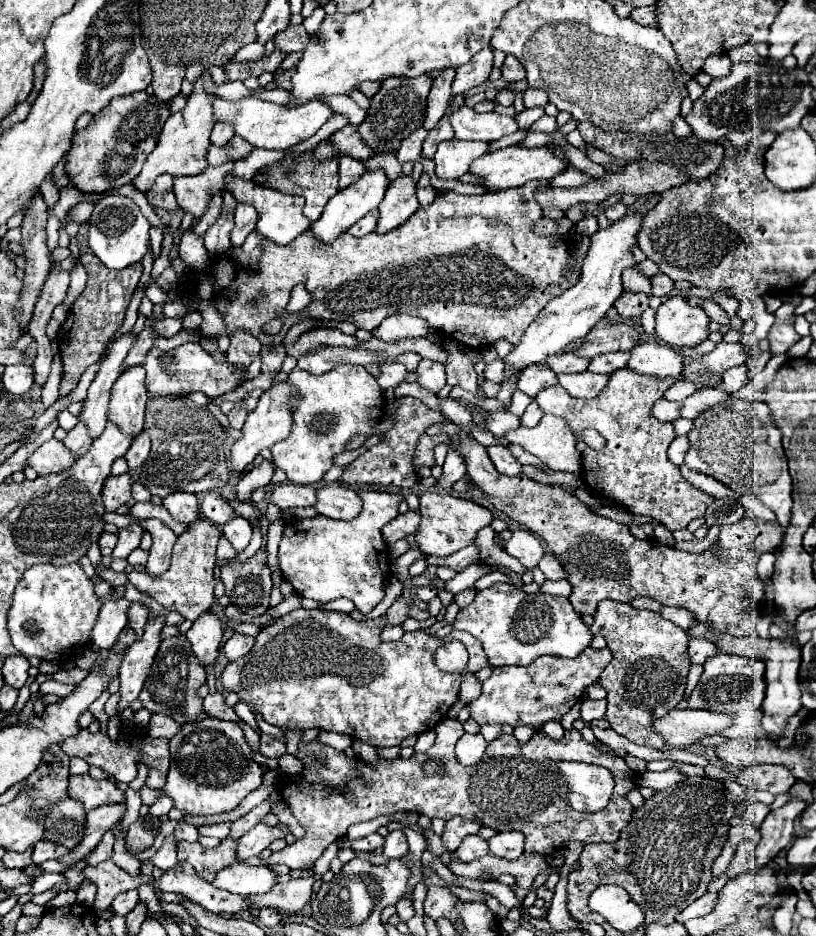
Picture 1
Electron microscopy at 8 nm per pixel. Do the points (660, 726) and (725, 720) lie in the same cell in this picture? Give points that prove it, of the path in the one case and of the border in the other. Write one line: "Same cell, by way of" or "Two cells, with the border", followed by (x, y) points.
Same cell, by way of (693, 721)

